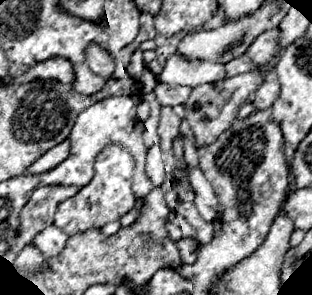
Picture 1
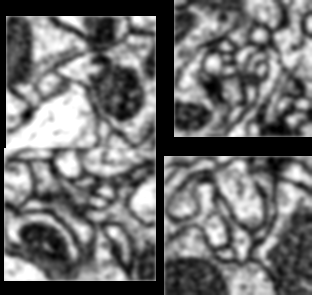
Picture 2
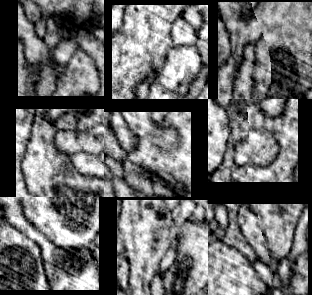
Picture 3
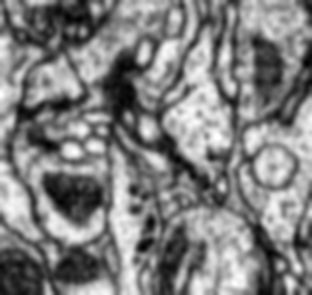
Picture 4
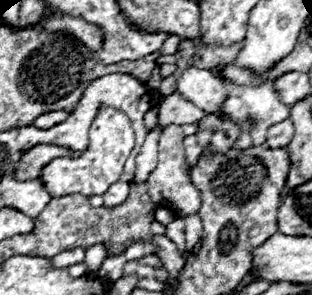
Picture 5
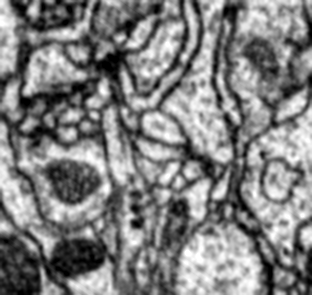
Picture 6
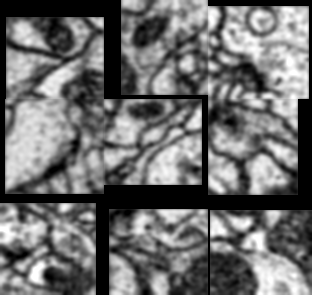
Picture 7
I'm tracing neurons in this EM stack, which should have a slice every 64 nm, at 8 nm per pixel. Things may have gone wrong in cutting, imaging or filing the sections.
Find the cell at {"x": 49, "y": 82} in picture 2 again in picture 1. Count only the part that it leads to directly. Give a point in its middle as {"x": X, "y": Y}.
{"x": 263, "y": 98}

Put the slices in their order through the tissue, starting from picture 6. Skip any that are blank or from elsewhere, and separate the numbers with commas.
6, 4, 3, 1, 5, 7, 2

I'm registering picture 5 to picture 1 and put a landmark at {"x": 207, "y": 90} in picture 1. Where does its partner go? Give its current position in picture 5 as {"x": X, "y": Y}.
{"x": 219, "y": 117}

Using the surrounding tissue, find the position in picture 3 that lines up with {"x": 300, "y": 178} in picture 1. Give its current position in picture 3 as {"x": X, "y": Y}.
{"x": 19, "y": 232}

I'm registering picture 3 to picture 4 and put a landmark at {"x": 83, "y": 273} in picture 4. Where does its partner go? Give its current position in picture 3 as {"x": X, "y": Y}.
{"x": 77, "y": 270}

